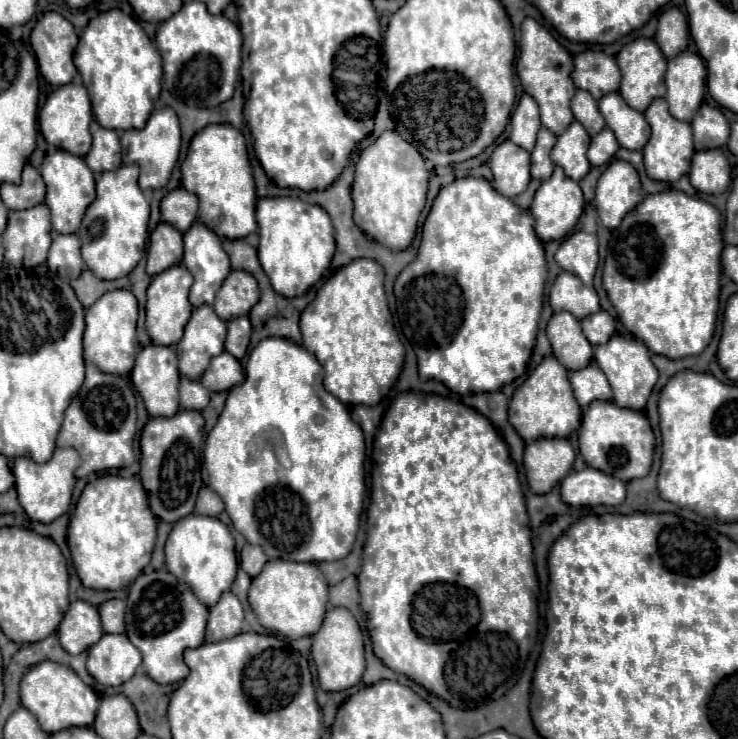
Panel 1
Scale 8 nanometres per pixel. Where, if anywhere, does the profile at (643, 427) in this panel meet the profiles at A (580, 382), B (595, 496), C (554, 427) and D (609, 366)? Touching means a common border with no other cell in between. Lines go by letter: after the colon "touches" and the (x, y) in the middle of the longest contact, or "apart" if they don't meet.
A: touches (597, 399)
B: touches (607, 473)
C: touches (580, 420)
D: touches (627, 407)

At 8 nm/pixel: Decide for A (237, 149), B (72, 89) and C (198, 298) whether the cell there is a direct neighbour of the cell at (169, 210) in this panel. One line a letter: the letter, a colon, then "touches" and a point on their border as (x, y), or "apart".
A: touches (195, 195)
B: apart
C: touches (190, 225)

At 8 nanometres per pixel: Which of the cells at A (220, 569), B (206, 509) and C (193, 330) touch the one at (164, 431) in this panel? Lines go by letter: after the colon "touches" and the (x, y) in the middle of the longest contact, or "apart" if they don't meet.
A: touches (182, 517)
B: touches (196, 500)
C: apart

